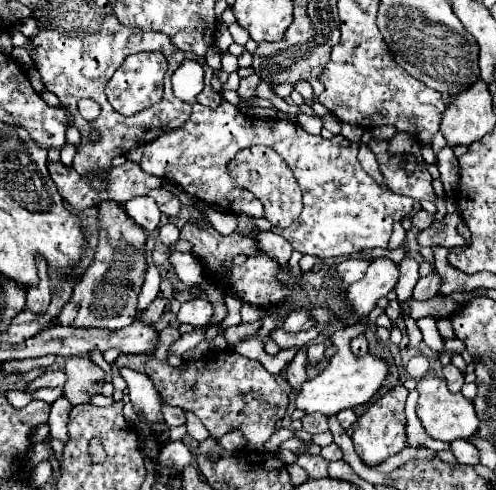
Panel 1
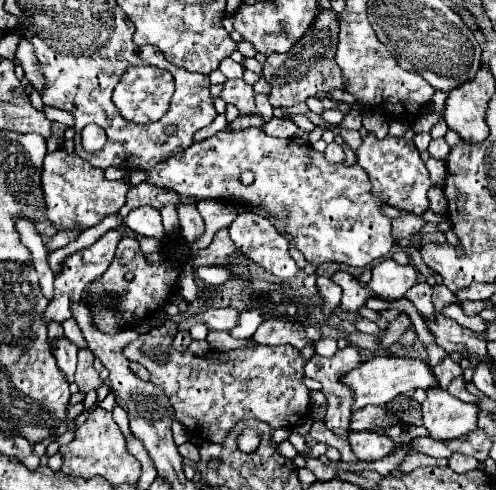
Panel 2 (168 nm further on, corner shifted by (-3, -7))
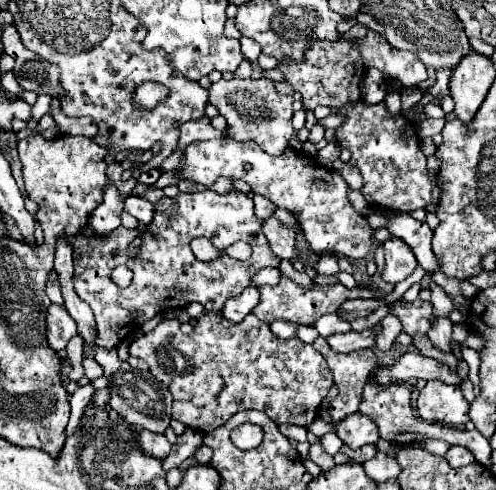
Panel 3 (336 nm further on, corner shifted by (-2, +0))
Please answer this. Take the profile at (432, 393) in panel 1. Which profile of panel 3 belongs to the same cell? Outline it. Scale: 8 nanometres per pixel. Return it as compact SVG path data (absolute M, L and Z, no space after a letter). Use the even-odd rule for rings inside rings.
M427 381L417 399L419 415L429 423L461 427L469 421L469 403L457 385Z

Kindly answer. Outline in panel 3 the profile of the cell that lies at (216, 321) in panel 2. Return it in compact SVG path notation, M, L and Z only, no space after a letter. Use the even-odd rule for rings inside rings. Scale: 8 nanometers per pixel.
M249 285L241 295L231 297L231 299L225 301L225 305L221 309L221 315L225 315L233 323L239 323L241 319L245 319L253 311L253 307L257 305L257 301L259 301L257 287Z

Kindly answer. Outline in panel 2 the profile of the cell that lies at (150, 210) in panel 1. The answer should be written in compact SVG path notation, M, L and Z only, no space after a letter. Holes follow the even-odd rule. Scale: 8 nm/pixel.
M140 206L134 208L126 220L124 220L126 228L144 234L144 236L152 236L156 240L160 240L164 236L164 228L162 228L162 220L160 220L160 212L154 206Z

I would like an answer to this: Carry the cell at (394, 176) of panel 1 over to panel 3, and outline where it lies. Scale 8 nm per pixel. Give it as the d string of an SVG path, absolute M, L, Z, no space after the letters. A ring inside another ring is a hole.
M363 101L345 105L339 113L343 113L347 121L337 129L337 143L351 151L351 163L363 175L361 193L367 203L411 213L439 201L439 185L429 179L425 155L419 149L419 137L409 119L403 115L389 117L383 103L367 105Z

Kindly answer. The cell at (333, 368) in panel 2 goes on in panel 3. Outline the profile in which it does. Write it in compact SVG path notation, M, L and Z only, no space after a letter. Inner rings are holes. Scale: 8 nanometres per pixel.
M317 337L313 347L325 357L335 385L339 389L337 397L329 405L329 415L333 423L343 421L347 415L357 413L357 407L361 403L363 385L367 383L369 373L375 369L377 359L371 349L359 349L347 355L341 355L333 351L325 337Z

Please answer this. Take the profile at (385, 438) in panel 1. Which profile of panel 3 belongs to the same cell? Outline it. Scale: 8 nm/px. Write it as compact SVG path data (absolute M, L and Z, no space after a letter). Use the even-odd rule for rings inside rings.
M353 413L349 415L345 421L337 423L335 425L337 429L337 435L341 437L341 441L353 449L359 449L367 443L377 443L379 441L379 431L377 431L377 425L361 415L361 413Z

